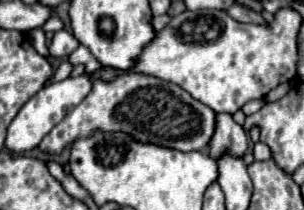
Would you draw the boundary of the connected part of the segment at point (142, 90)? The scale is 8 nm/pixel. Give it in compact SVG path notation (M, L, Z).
M126 74L112 82L94 82L90 94L40 142L40 148L60 154L62 148L78 138L90 136L94 130L124 130L138 142L152 142L158 146L190 152L206 150L214 132L214 110L190 98L186 90L172 82L154 76Z

